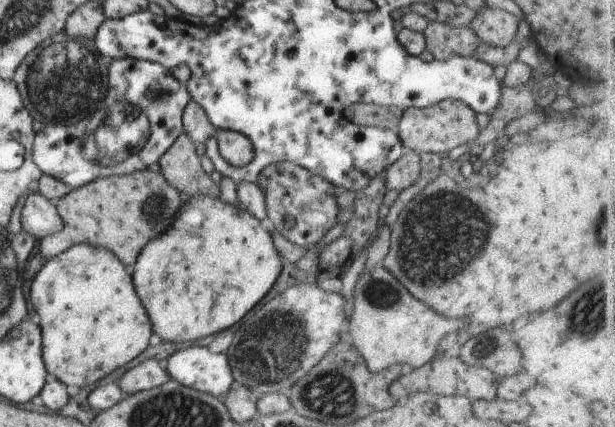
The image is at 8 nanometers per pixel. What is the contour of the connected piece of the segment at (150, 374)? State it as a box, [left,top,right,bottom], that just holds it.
[121,359,169,394]

